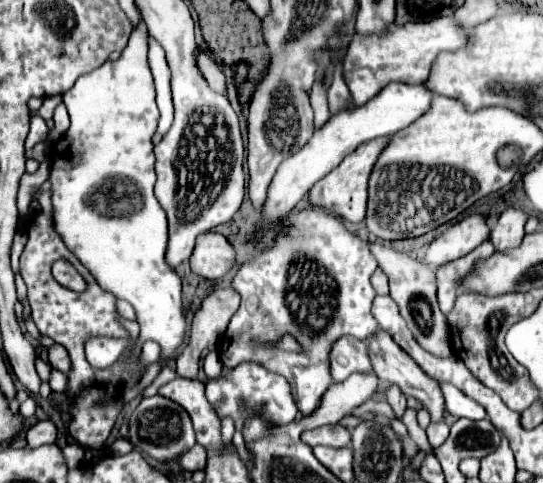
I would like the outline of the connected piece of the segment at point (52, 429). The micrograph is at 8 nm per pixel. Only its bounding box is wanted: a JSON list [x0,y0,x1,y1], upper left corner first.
[26,421,56,447]

